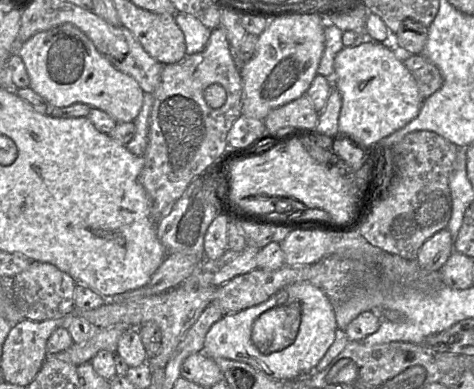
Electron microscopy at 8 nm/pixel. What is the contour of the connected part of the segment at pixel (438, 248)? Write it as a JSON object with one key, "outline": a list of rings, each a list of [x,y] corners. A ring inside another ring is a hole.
{"outline":[[[442,229],[420,247],[417,262],[428,271],[439,271],[454,251],[453,238],[448,229]]]}

